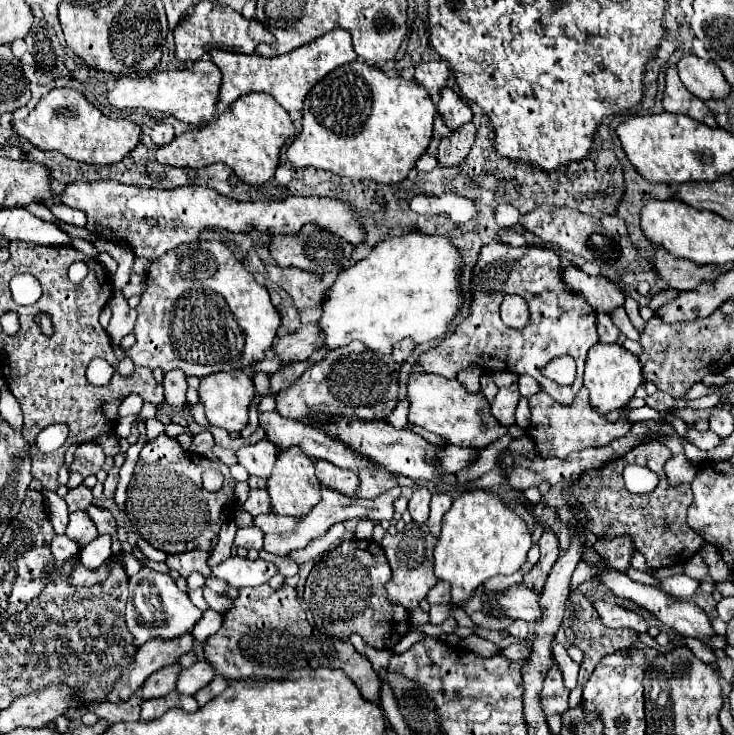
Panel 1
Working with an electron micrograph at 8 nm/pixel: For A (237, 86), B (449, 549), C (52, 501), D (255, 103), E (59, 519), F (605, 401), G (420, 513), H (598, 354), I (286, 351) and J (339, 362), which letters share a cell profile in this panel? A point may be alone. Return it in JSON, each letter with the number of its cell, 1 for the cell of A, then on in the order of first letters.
{"A":1,"B":2,"C":3,"D":4,"E":3,"F":5,"G":6,"H":5,"I":7,"J":8}

